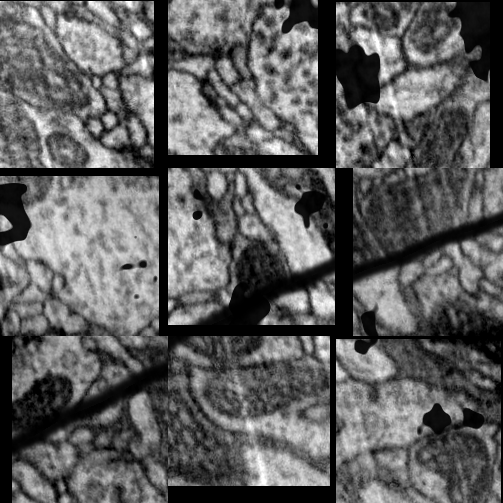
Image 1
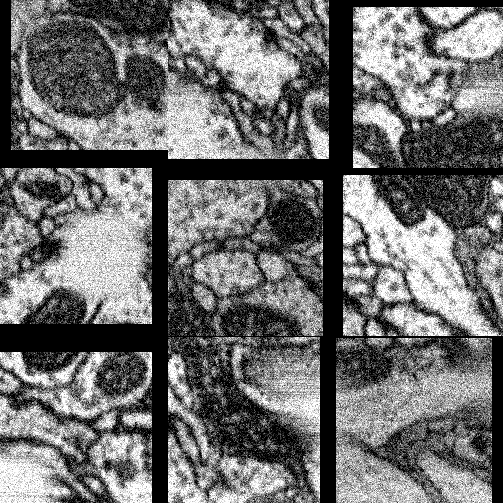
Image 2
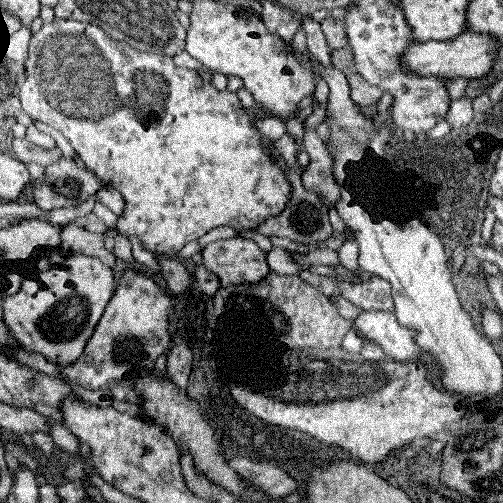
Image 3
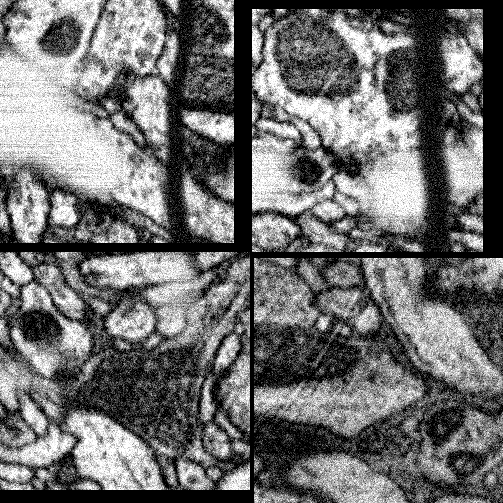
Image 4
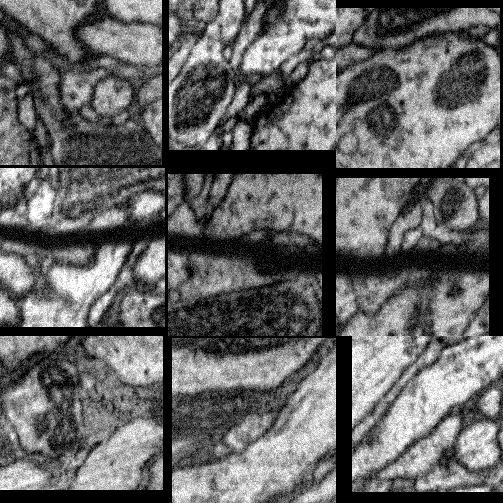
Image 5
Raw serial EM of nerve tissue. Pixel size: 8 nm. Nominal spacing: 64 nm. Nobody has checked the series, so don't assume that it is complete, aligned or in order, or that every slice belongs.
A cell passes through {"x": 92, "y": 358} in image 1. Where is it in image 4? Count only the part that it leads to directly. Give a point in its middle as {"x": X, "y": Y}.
{"x": 54, "y": 28}

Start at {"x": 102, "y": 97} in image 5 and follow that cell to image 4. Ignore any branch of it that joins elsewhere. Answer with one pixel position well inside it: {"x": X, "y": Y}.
{"x": 133, "y": 321}

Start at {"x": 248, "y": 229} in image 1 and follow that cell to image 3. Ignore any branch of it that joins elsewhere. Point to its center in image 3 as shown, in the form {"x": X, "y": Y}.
{"x": 318, "y": 178}

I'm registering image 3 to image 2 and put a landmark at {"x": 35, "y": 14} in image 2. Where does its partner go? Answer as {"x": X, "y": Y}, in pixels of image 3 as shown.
{"x": 42, "y": 18}

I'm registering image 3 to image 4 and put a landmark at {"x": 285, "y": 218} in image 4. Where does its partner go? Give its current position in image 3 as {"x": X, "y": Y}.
{"x": 53, "y": 232}

